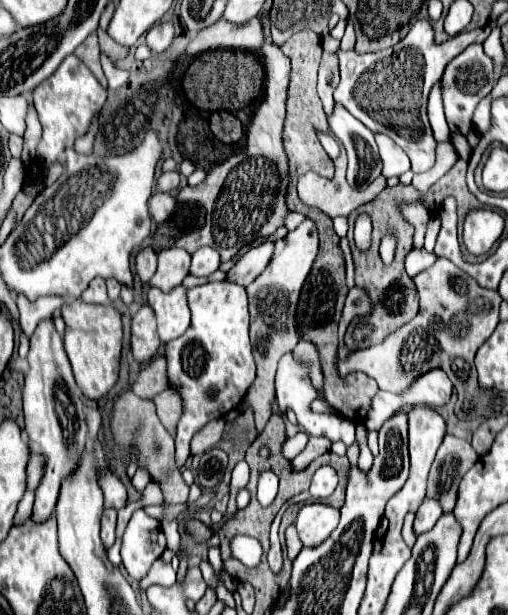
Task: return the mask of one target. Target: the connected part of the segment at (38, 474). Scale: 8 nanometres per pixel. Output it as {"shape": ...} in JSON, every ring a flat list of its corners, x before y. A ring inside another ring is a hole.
{"shape":[[31,455,27,463,27,489,33,491,43,477,43,459,39,455]]}

